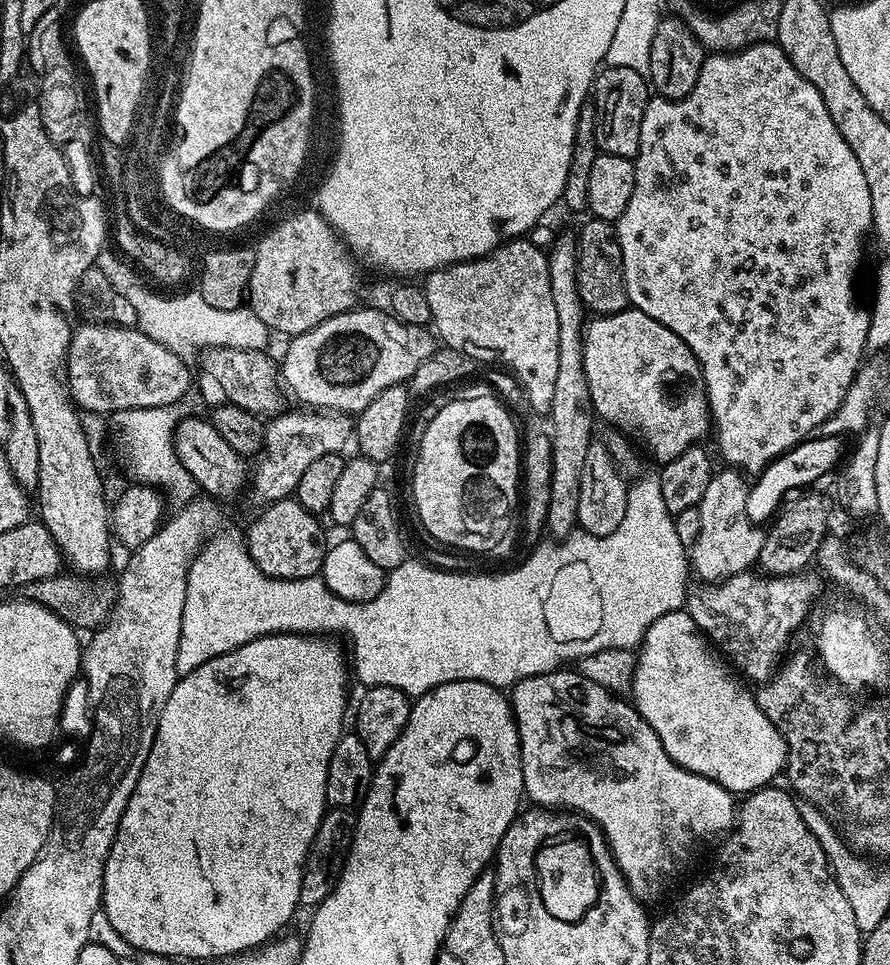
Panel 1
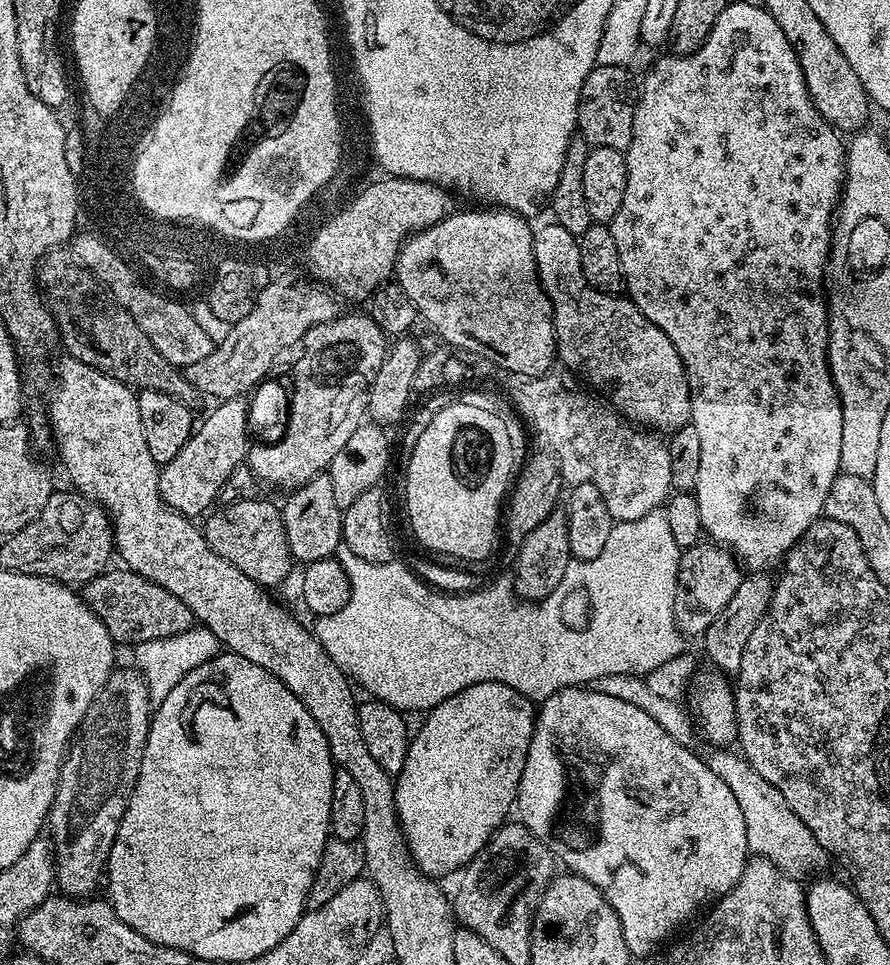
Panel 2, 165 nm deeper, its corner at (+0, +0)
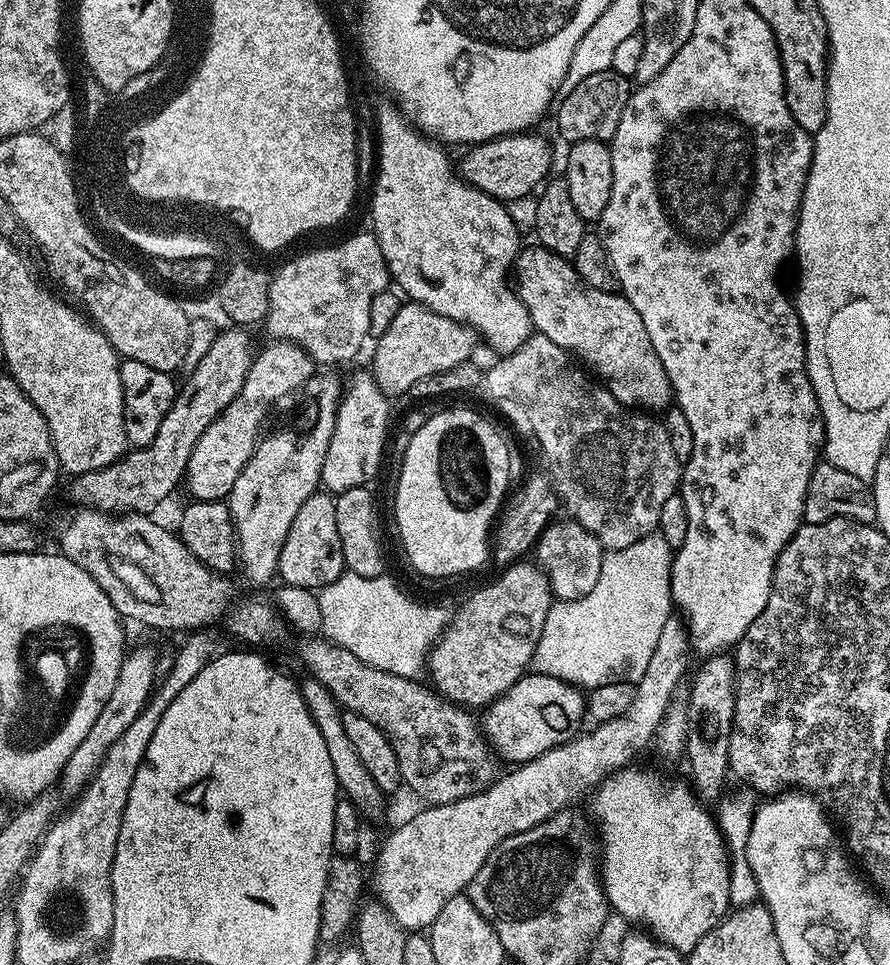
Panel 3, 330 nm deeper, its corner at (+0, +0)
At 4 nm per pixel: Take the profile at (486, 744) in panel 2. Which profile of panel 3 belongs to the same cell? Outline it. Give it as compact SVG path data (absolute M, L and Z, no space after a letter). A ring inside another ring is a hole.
M532 670L487 705L482 715L484 739L493 753L501 761L509 760L509 765L519 766L562 746L581 731L580 723L586 720L586 696L574 684Z

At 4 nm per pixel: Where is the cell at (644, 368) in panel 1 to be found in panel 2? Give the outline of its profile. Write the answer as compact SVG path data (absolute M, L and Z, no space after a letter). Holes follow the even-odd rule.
M555 222L547 223L533 231L532 245L540 285L544 287L544 293L552 303L552 321L556 331L556 355L559 363L582 376L584 372L583 379L597 393L605 392L600 394L606 397L607 403L615 408L623 419L664 434L683 428L689 423L692 414L690 386L688 375L682 366L682 358L678 358L678 350L674 350L674 342L670 342L670 338L666 338L666 334L658 330L658 326L654 326L654 322L650 322L650 318L646 318L646 314L642 314L642 310L638 310L638 306L631 300L620 294L599 292L598 289L592 288L582 270L579 239L572 236L570 230L566 230L566 226Z

